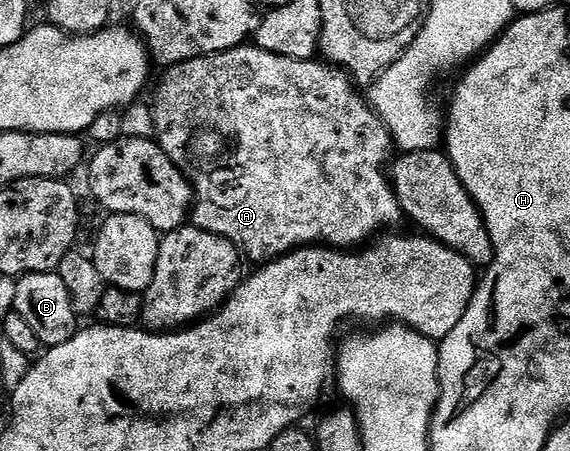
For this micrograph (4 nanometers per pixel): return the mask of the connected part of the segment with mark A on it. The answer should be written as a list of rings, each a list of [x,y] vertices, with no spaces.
[[[239,47],[207,57],[188,59],[179,65],[169,66],[163,73],[166,74],[162,77],[162,86],[154,93],[154,125],[158,128],[156,140],[175,165],[184,167],[190,184],[194,187],[193,224],[197,228],[208,230],[209,233],[226,237],[233,245],[237,245],[249,260],[251,257],[252,260],[258,261],[254,263],[275,261],[277,257],[299,247],[322,246],[350,251],[355,247],[365,246],[375,235],[393,230],[390,229],[393,225],[404,221],[391,178],[387,170],[386,173],[382,170],[386,164],[386,168],[391,164],[390,149],[395,148],[394,138],[391,137],[386,124],[370,108],[369,100],[363,94],[361,97],[357,93],[359,90],[341,69],[318,59],[297,61],[272,55],[257,47]]]

